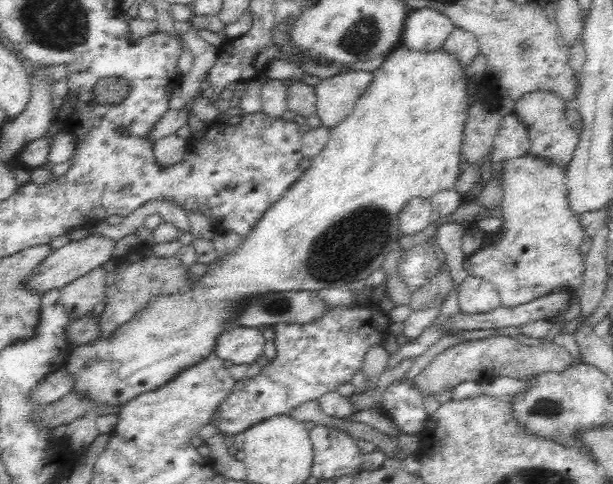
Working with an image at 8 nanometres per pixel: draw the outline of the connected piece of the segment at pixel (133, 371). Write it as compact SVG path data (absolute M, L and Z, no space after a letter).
M400 45L393 49L386 56L385 61L372 71L372 78L368 87L365 88L361 97L355 102L350 114L346 115L345 119L342 119L335 127L330 128L329 141L323 151L306 163L303 176L291 186L291 189L275 205L271 205L265 211L265 215L249 231L249 235L243 239L238 249L228 256L219 256L211 265L212 268L205 270L203 277L201 276L195 281L195 287L185 289L185 291L180 293L173 293L173 295L159 295L153 301L149 301L147 307L137 315L137 319L133 319L131 323L125 323L123 327L119 327L111 337L99 337L91 345L72 347L70 355L67 357L67 361L65 361L65 369L76 380L73 393L84 393L86 397L90 397L90 399L94 399L98 403L109 403L110 405L116 405L116 407L117 405L122 405L123 407L125 403L129 403L137 395L143 394L145 391L153 391L153 389L169 383L173 376L181 371L181 368L194 364L197 360L203 359L208 353L212 353L216 337L222 331L235 326L232 325L232 321L242 304L242 300L246 297L270 291L305 290L315 292L318 289L346 287L352 281L365 280L371 273L380 269L383 261L385 261L385 257L398 249L397 241L403 237L400 232L400 221L398 218L402 207L412 199L421 197L422 199L430 200L435 195L441 193L441 191L452 189L460 177L462 139L465 123L467 123L468 109L470 108L469 92L467 92L468 77L465 75L465 70L461 60L455 54L445 50L445 48L425 51L409 49Z

